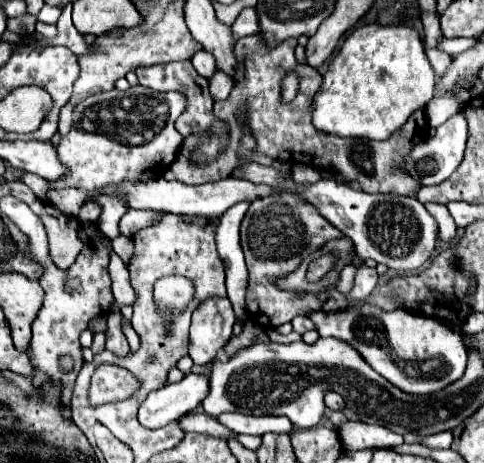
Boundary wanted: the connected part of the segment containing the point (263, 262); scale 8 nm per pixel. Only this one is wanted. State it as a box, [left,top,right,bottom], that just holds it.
[241,191,345,327]

